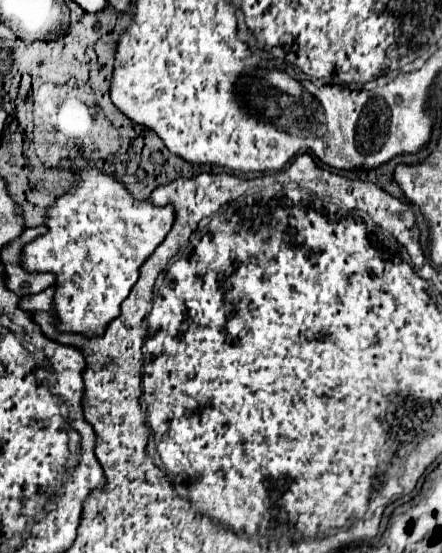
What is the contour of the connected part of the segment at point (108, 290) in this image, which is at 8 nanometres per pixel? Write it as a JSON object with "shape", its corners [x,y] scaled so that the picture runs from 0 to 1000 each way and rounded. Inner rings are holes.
{"shape":[[[172,304],[172,311],[186,318],[186,329],[167,344],[131,358],[122,373],[113,373],[113,380],[104,383],[109,420],[54,445],[50,477],[54,485],[63,485],[63,492],[122,492],[131,499],[122,546],[127,568],[140,579],[136,600],[229,608],[244,582],[267,571],[276,542],[294,532],[303,510],[312,506],[312,488],[321,474],[357,448],[357,441],[385,420],[394,401],[394,380],[389,373],[353,376],[339,365],[303,362],[271,329],[231,315],[217,304]]]}

